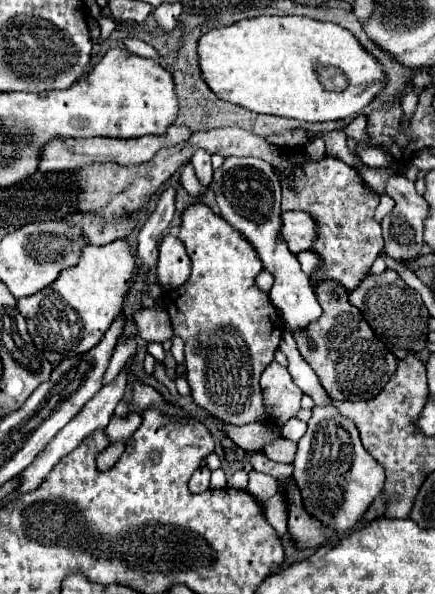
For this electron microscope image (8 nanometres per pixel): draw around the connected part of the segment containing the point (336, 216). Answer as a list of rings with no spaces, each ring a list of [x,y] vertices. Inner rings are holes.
[[[287,156],[291,162],[291,174],[275,168],[275,174],[283,188],[283,210],[301,210],[311,214],[317,224],[317,240],[313,242],[315,254],[321,258],[321,268],[311,274],[311,284],[317,286],[323,280],[335,280],[345,290],[355,290],[369,274],[373,260],[383,250],[381,226],[373,218],[379,204],[379,194],[365,188],[357,170],[343,160],[325,156],[323,160],[307,160],[307,156]]]

